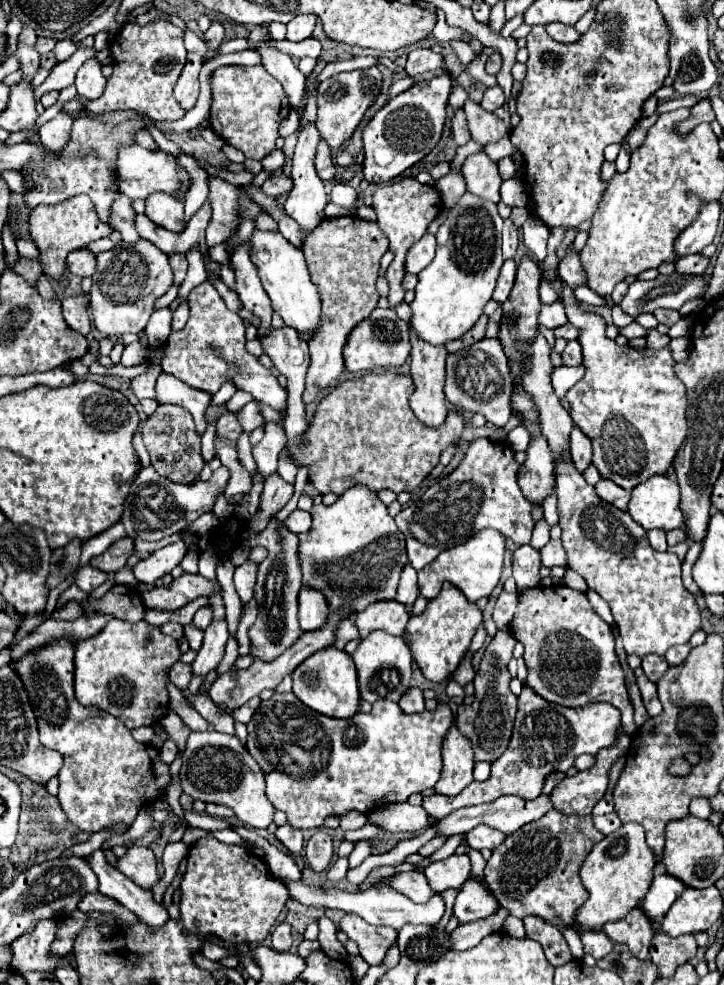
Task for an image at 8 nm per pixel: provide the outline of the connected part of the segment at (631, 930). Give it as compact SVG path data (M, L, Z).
M633 908L633 912L629 912L623 920L605 924L603 930L613 942L629 946L633 956L639 960L649 960L649 944L655 936L655 930L653 922L645 918L645 912L641 912L641 908Z

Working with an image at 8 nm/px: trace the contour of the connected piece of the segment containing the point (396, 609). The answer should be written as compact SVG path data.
M381 600L377 604L369 604L363 612L355 616L355 626L359 628L361 638L365 638L373 630L385 630L389 634L401 636L409 620L409 614L403 604L397 600Z

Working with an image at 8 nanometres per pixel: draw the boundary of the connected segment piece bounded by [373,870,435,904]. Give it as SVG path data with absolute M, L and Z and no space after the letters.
M395 872L393 876L381 878L379 882L373 884L373 888L381 888L381 884L389 884L391 888L395 888L397 892L405 894L407 898L411 898L413 902L427 902L435 892L431 890L431 886L427 884L427 878L423 872Z

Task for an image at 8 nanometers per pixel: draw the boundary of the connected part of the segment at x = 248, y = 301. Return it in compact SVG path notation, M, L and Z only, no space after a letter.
M241 242L231 248L231 264L235 268L235 292L239 294L239 300L247 310L261 318L263 328L269 328L273 314L271 300L259 282L257 266L251 262L249 242Z

